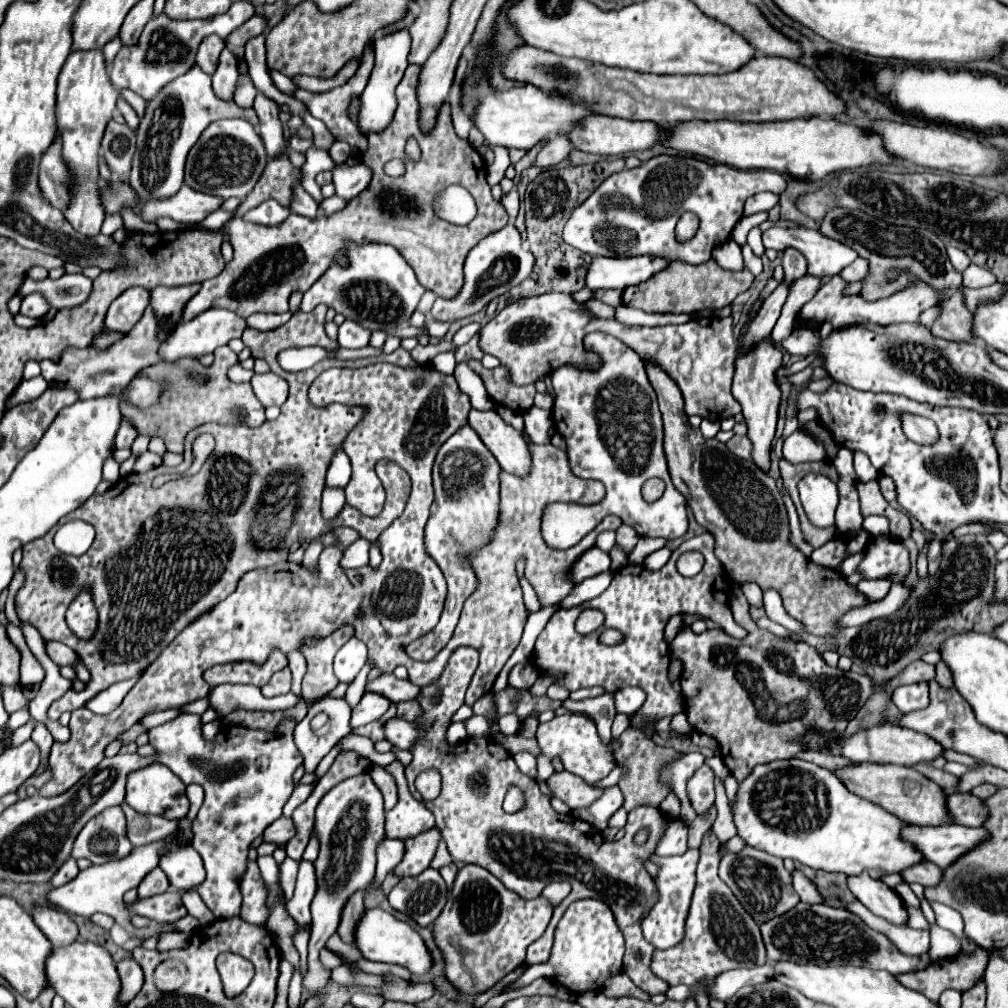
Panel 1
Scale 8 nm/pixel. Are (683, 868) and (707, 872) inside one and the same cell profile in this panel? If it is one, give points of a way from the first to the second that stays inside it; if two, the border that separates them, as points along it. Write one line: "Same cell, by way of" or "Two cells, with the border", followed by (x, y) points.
Two cells, with the border (672, 947), (681, 943), (685, 937), (686, 919), (689, 915), (693, 890), (696, 886), (697, 866), (700, 862), (699, 848)

